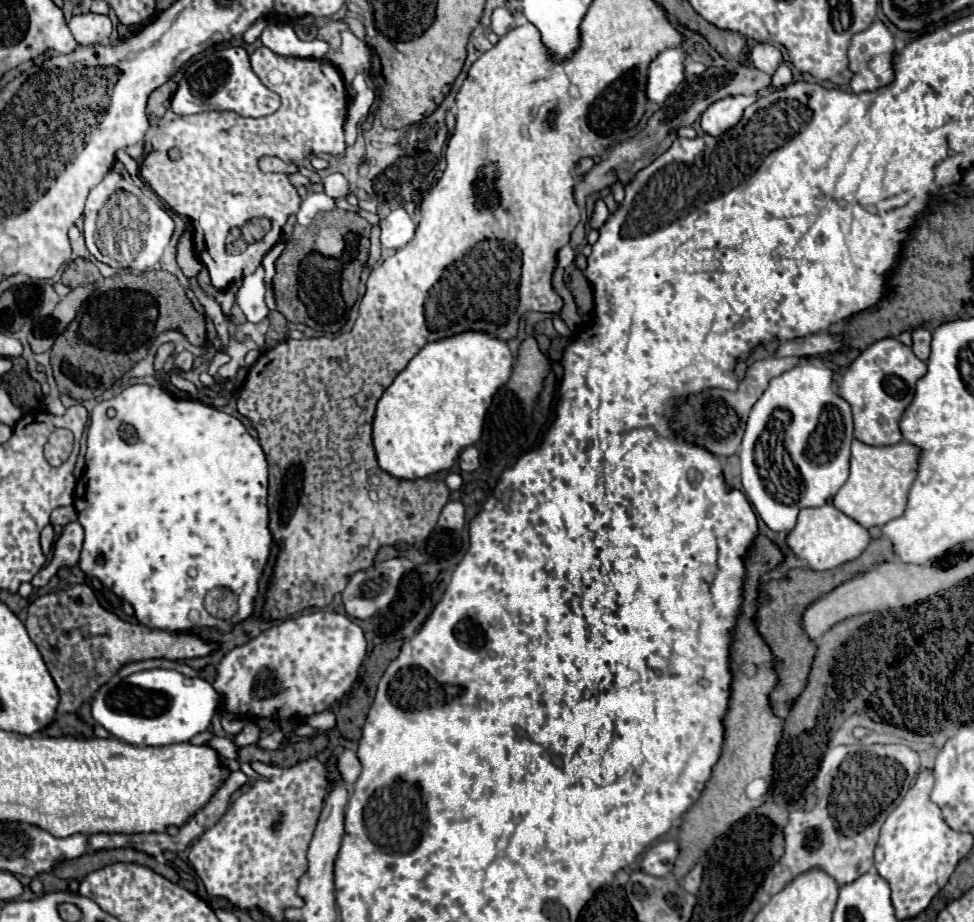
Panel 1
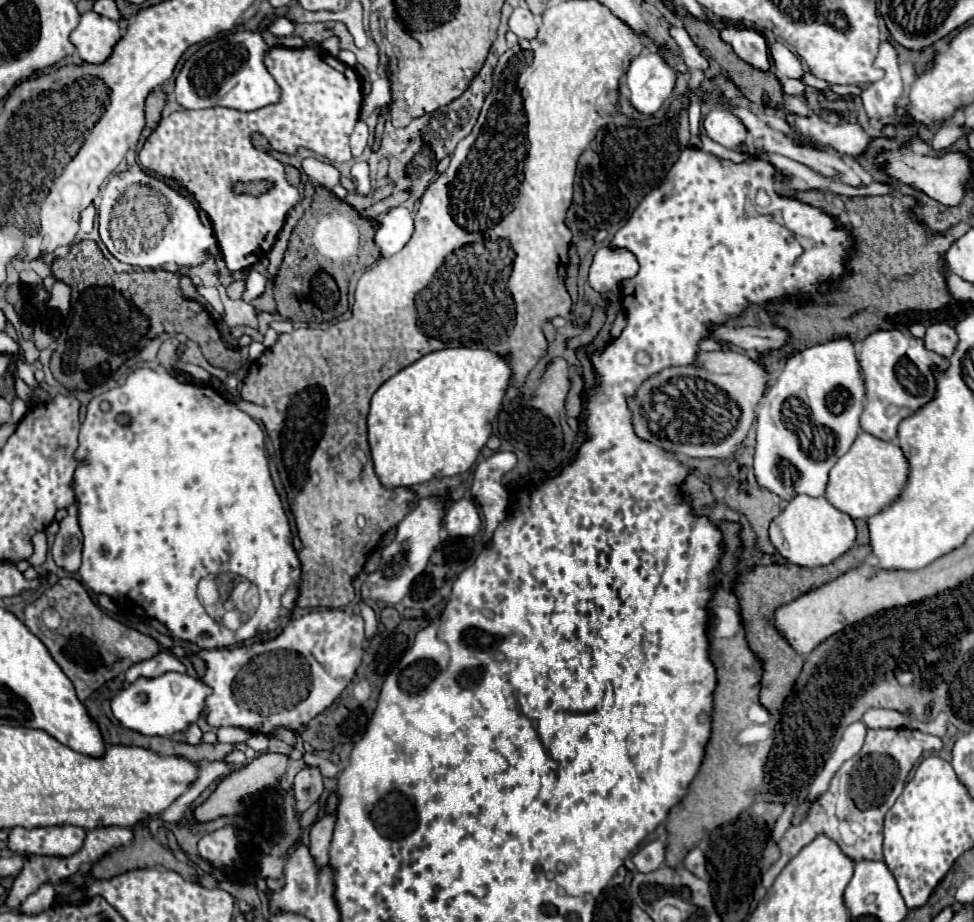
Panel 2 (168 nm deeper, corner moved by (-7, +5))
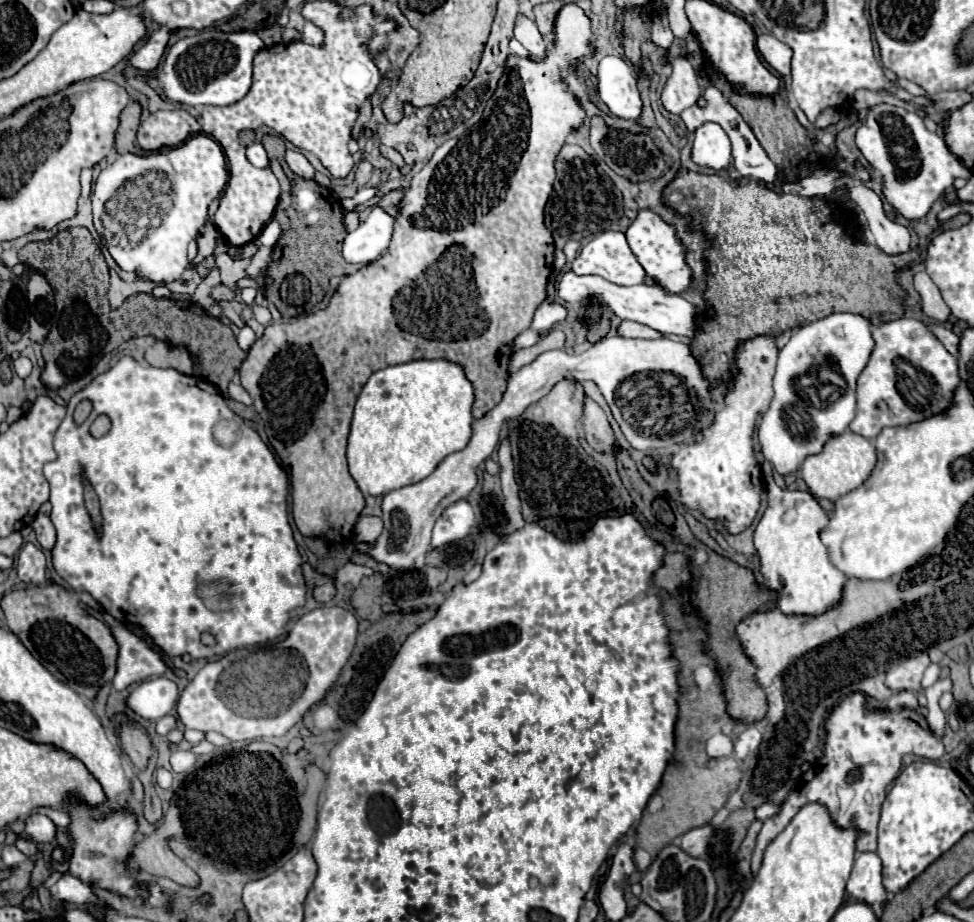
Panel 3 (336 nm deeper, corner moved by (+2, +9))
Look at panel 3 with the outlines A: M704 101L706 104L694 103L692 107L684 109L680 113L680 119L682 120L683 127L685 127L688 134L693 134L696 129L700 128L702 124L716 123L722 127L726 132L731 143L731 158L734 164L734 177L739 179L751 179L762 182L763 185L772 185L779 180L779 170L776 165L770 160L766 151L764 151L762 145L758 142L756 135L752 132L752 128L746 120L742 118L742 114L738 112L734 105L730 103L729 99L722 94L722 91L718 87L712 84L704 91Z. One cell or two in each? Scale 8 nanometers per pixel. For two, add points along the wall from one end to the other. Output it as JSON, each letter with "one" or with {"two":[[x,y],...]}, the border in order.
{"A":"one"}

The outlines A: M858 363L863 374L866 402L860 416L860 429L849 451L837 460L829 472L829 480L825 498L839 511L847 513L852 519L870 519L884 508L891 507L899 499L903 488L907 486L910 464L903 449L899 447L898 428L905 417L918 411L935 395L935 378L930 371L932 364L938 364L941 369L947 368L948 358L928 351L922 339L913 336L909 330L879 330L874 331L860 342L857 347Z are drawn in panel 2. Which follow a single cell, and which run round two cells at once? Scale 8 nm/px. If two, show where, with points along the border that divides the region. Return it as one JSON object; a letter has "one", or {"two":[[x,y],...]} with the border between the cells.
{"A":{"two":[[862,432],[866,431],[884,440],[896,441]]}}

